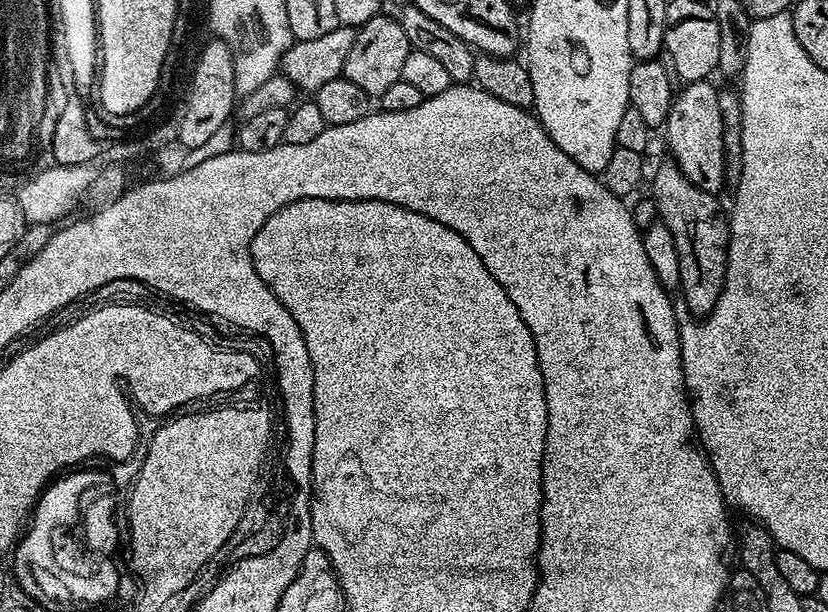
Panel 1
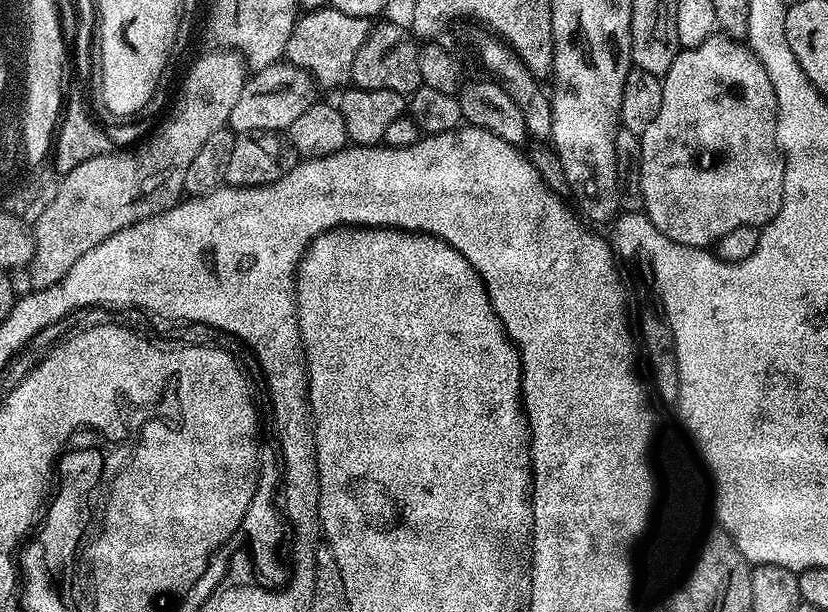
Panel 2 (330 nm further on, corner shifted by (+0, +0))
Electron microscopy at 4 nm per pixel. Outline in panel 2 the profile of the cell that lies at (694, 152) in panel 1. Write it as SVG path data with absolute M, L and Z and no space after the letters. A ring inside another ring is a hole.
M714 34L693 48L685 48L674 58L670 70L662 77L662 107L654 117L654 122L639 133L642 146L642 170L640 185L644 199L643 211L650 218L652 225L666 238L674 242L682 242L682 246L711 249L726 238L730 230L738 230L738 226L754 226L760 228L769 224L778 214L782 206L782 186L784 185L784 154L780 151L780 143L776 137L776 98L774 86L770 86L770 74L766 74L766 66L753 54L743 39L733 38L728 34Z

